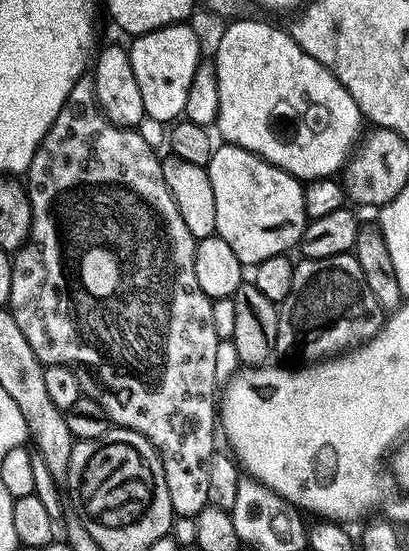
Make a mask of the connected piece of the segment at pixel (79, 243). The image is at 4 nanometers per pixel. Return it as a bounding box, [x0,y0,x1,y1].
[26,77,221,520]

